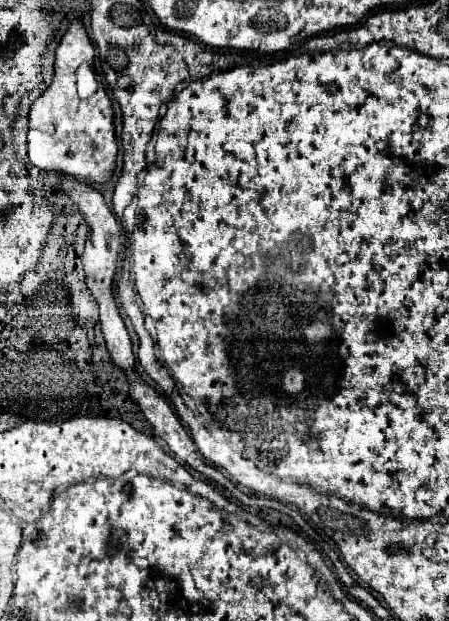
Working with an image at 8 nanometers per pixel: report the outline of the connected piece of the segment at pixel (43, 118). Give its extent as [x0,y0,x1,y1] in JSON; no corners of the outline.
[29,20,117,184]

